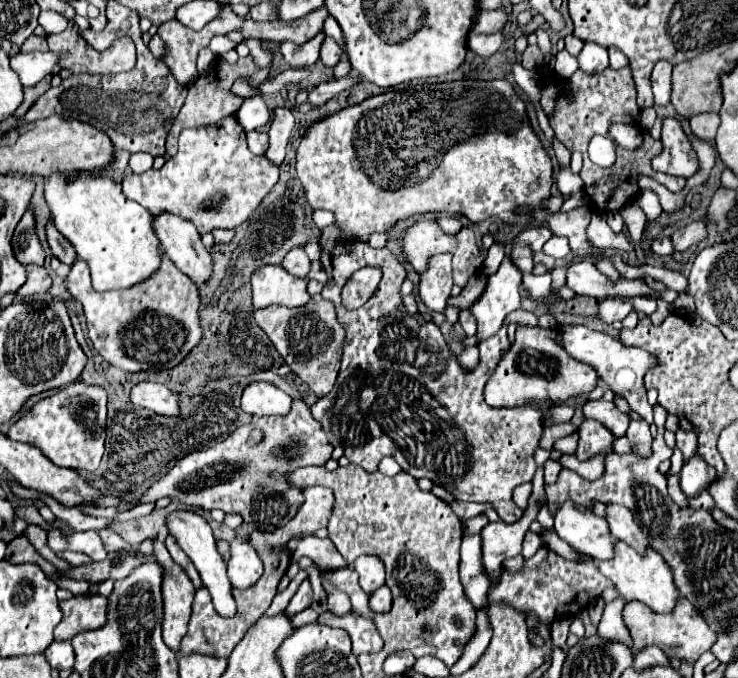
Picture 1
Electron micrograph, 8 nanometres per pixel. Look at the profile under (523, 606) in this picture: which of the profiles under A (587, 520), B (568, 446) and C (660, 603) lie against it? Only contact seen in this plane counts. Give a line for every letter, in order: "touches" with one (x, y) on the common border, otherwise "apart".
A: touches (589, 556)
B: apart
C: touches (603, 574)

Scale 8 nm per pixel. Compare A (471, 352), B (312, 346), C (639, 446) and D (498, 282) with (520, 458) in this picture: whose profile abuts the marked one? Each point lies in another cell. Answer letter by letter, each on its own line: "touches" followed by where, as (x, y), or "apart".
A: touches (459, 362)
B: touches (343, 344)
C: apart
D: touches (492, 335)

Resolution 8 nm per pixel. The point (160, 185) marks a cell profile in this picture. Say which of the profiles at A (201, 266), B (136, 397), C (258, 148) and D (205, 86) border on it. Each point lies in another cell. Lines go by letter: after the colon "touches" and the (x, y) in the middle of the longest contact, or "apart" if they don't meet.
A: touches (180, 217)
B: apart
C: touches (250, 149)
D: touches (196, 127)

